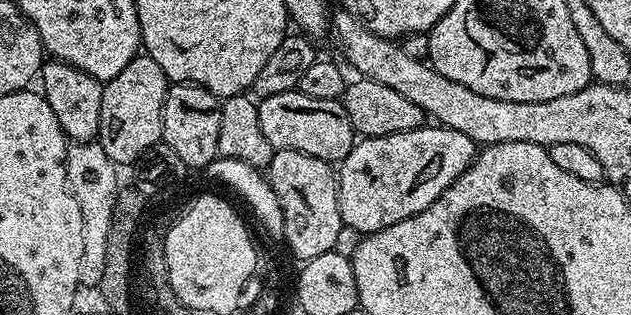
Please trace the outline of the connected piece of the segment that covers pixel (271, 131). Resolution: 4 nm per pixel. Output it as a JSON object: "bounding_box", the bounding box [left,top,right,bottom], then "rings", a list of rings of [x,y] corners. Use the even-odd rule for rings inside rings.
{"bounding_box":[257,89,356,163],"rings":[[[297,89],[284,91],[280,95],[268,95],[257,102],[260,115],[260,131],[277,151],[300,151],[316,159],[341,163],[356,144],[356,134],[348,111],[344,111],[341,100],[311,99]]]}

